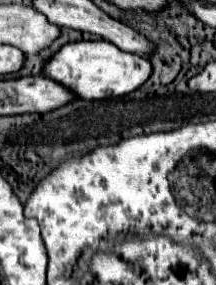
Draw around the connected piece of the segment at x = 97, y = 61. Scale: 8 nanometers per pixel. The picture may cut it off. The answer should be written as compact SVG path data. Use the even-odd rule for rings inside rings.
M79 40L65 44L43 64L43 76L59 82L71 94L85 100L123 96L139 88L149 78L149 62L139 54L125 52L107 40Z

